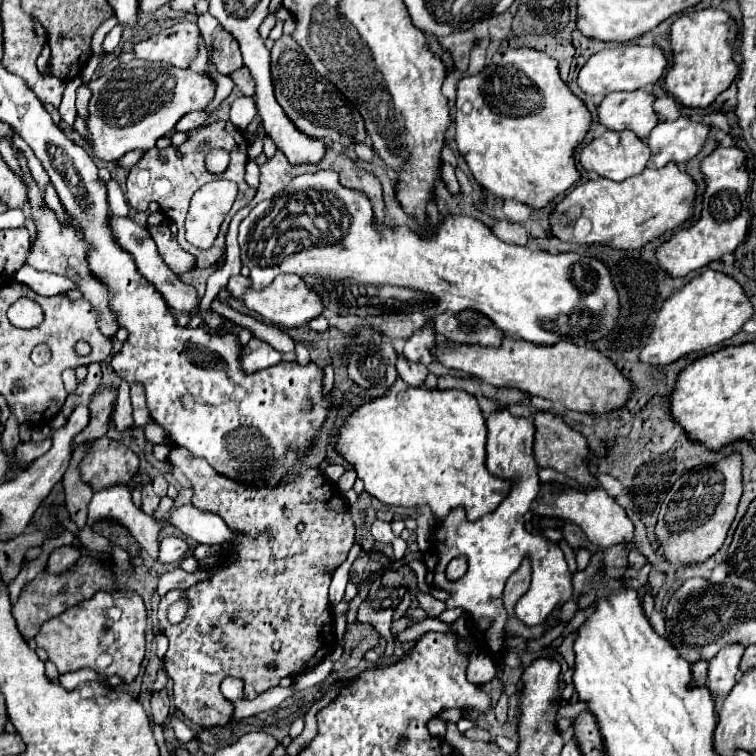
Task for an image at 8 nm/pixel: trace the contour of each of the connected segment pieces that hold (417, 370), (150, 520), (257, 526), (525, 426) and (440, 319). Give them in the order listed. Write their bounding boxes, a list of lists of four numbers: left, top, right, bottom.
[[396,355,428,387],[88,485,162,560],[158,447,354,729],[432,409,572,653],[434,309,504,347]]

